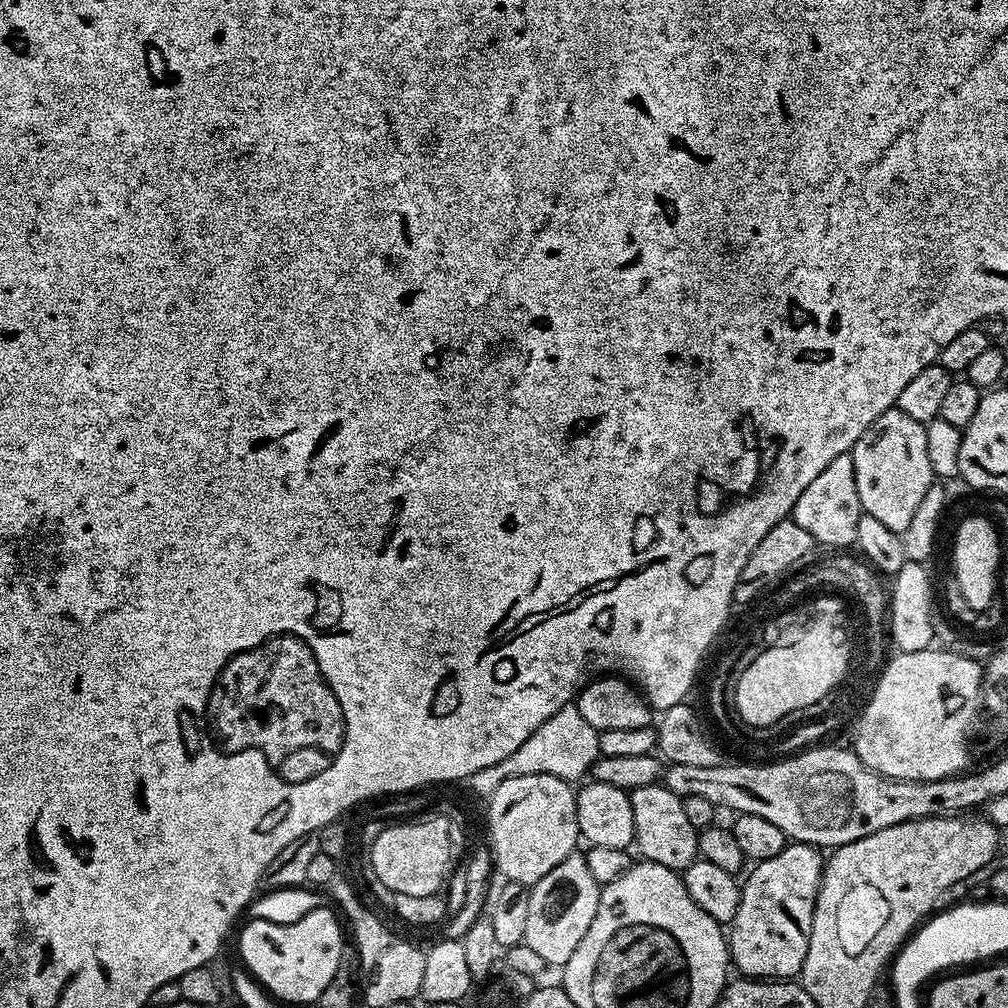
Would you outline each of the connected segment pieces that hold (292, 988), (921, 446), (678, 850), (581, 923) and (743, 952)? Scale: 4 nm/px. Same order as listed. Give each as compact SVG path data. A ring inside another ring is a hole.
M321 906L290 925L249 919L249 924L240 932L240 956L244 959L243 967L277 1001L289 1000L292 1004L315 1005L322 990L330 986L330 978L334 978L341 960L346 956L346 932L345 929L344 932L340 929L340 924L336 921L337 913L333 912L328 906Z
M893 406L881 414L858 438L851 450L854 482L858 482L860 507L890 530L901 534L910 526L922 494L933 487L930 458L926 458L926 427Z
M657 782L650 786L631 789L630 806L634 810L634 844L635 847L640 847L640 852L644 855L641 857L645 861L661 864L673 870L689 868L698 856L698 829L690 826L683 799L673 794L663 783Z
M583 854L567 856L554 866L554 870L550 870L550 874L531 885L528 894L530 914L526 914L524 943L542 957L545 965L563 966L570 954L578 950L578 942L582 942L586 930L590 930L590 922L594 922L601 887L594 882L594 874L590 874L590 866L586 866Z
M789 843L774 858L766 858L743 881L738 902L738 914L730 925L730 960L744 978L796 978L806 962L806 950L810 946L810 930L814 918L814 906L824 873L825 857L821 849L810 844Z

